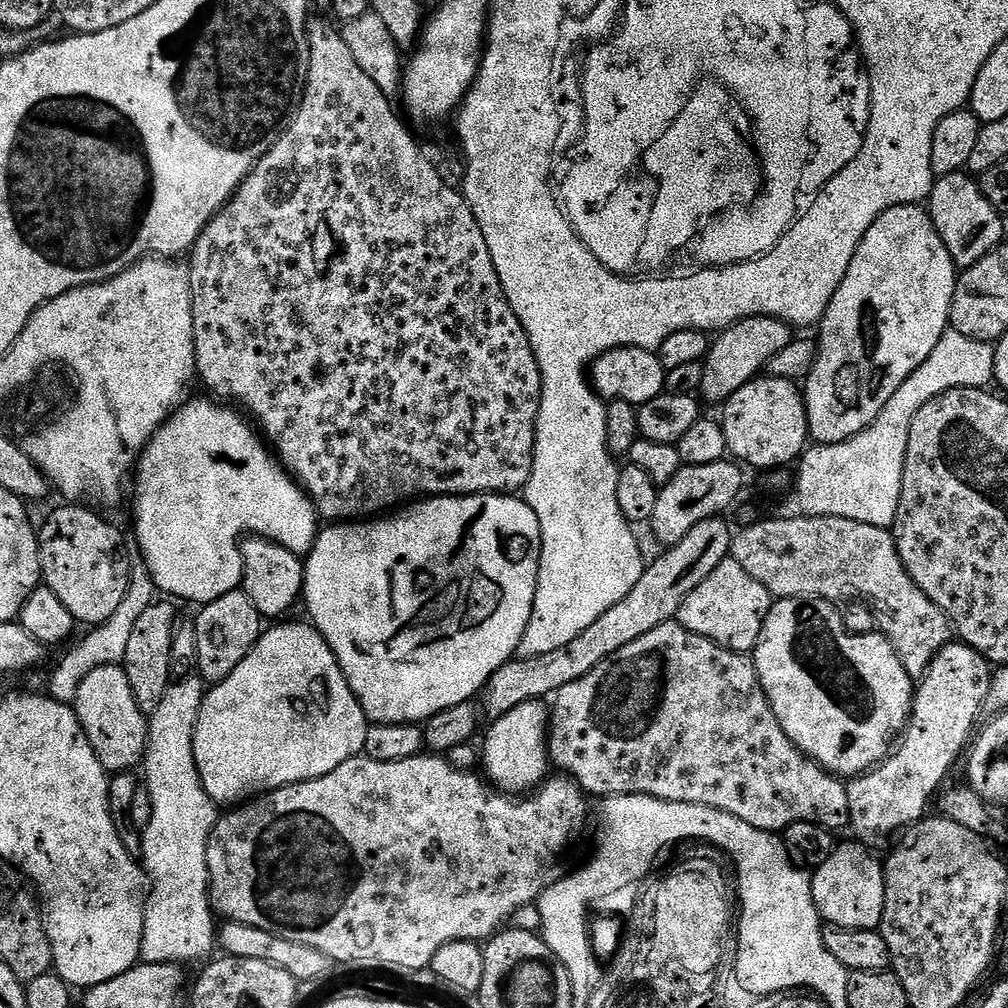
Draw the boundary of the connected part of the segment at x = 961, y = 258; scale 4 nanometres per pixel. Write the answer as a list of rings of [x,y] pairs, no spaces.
[[[967,171],[946,174],[933,183],[930,211],[934,226],[942,242],[946,242],[946,250],[950,250],[950,258],[957,269],[974,267],[1005,239],[1005,217],[996,211],[986,194],[982,194],[979,183]]]

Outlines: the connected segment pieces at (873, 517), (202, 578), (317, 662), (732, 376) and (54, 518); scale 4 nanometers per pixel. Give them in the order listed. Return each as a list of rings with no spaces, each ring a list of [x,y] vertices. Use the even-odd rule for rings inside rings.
[[[955,330],[944,332],[938,346],[930,350],[930,358],[902,382],[894,398],[882,406],[882,414],[878,414],[870,427],[841,444],[809,447],[800,456],[800,473],[797,471],[794,476],[794,492],[800,495],[799,511],[806,516],[850,518],[859,524],[891,529],[900,505],[914,414],[918,414],[926,402],[955,388],[987,389],[996,379],[995,353],[995,347],[987,340],[966,338],[966,334]]]
[[[212,398],[203,399],[189,399],[173,412],[172,417],[156,431],[152,441],[145,446],[144,452],[140,455],[140,459],[134,469],[134,488],[136,484],[136,540],[140,543],[141,552],[139,552],[139,555],[144,563],[148,565],[148,572],[152,575],[152,580],[156,583],[157,589],[163,595],[164,592],[168,595],[165,597],[175,598],[177,601],[200,600],[199,602],[207,602],[222,598],[222,594],[227,592],[237,591],[241,587],[244,578],[242,554],[240,553],[240,542],[244,537],[261,536],[267,540],[272,540],[276,544],[286,546],[286,550],[290,550],[295,556],[304,558],[307,557],[308,551],[314,546],[318,531],[318,523],[316,524],[318,513],[315,504],[309,500],[308,493],[304,491],[303,487],[297,484],[295,479],[284,471],[284,465],[270,451],[269,445],[262,439],[261,433],[235,407],[225,406]]]
[[[308,622],[294,623],[298,624],[284,624],[281,628],[270,629],[269,632],[267,629],[261,635],[255,648],[250,650],[250,654],[246,654],[246,658],[242,662],[238,662],[234,674],[230,674],[230,678],[226,678],[221,684],[207,689],[194,734],[194,762],[198,766],[198,774],[204,789],[218,806],[236,806],[241,802],[251,801],[261,793],[273,792],[275,788],[285,788],[291,784],[301,784],[307,780],[322,778],[326,774],[338,770],[338,766],[342,766],[342,762],[359,756],[364,751],[370,721],[368,715],[362,710],[358,698],[350,690],[340,669],[340,664],[336,661],[336,655],[332,653],[330,646],[315,626]]]
[[[751,316],[745,320],[739,320],[737,324],[731,324],[717,336],[720,337],[717,340],[715,337],[711,341],[708,355],[702,361],[704,373],[700,392],[705,401],[713,400],[717,406],[720,406],[742,386],[746,386],[751,380],[759,377],[767,369],[770,358],[774,358],[778,350],[790,346],[794,332],[789,324],[778,318]]]
[[[64,506],[68,508],[56,508],[48,516],[48,521],[44,525],[39,525],[38,535],[40,537],[40,570],[42,573],[43,587],[54,590],[55,596],[66,606],[66,610],[70,610],[70,614],[74,614],[77,625],[99,626],[105,624],[109,618],[113,617],[118,611],[118,606],[126,599],[126,590],[130,586],[130,570],[132,569],[133,557],[128,556],[128,548],[124,545],[124,536],[111,524],[108,520],[103,520],[99,511],[93,510],[88,506]]]

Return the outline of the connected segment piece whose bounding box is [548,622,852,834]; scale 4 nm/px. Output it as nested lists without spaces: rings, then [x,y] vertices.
[[[669,622],[658,626],[658,630],[650,630],[650,634],[642,634],[638,642],[630,642],[630,646],[622,646],[618,654],[606,658],[586,678],[578,678],[578,682],[570,682],[570,686],[562,686],[550,704],[550,723],[548,725],[548,755],[551,763],[556,764],[561,773],[575,780],[589,797],[607,798],[609,796],[653,796],[666,802],[690,802],[710,806],[714,810],[722,810],[726,814],[734,814],[734,818],[742,818],[742,822],[750,822],[763,832],[783,833],[784,829],[798,822],[820,824],[823,828],[837,830],[847,829],[852,818],[852,798],[848,795],[848,785],[839,776],[832,775],[822,765],[809,758],[805,752],[782,730],[778,718],[774,718],[774,710],[766,698],[756,673],[756,665],[747,655],[731,652],[698,634],[690,634],[679,622]]]

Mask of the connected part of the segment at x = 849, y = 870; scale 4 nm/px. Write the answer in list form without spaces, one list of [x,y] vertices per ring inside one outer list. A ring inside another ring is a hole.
[[[837,847],[811,873],[812,897],[821,921],[834,928],[861,928],[867,932],[879,929],[882,922],[882,910],[886,906],[886,882],[884,865],[875,860],[871,851],[863,847]]]

